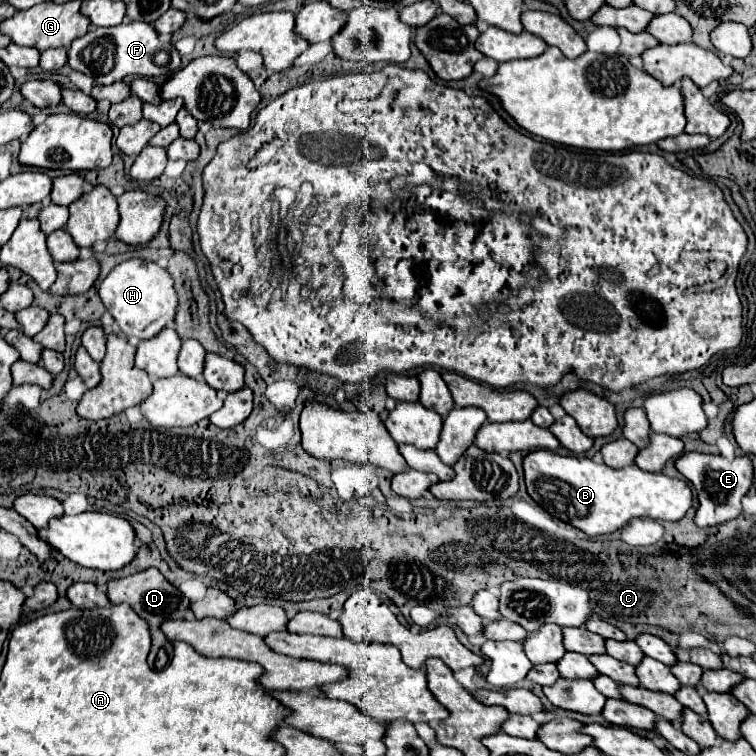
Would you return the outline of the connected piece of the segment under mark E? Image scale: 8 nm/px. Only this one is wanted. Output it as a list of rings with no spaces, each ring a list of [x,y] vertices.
[[[687,451],[675,461],[675,469],[693,483],[699,499],[699,507],[695,513],[697,527],[713,527],[735,519],[741,513],[741,497],[749,491],[753,483],[753,467],[749,455],[739,455],[727,459],[723,455],[709,455],[699,451]]]

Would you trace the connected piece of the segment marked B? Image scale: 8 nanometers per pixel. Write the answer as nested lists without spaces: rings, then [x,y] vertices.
[[[539,449],[525,455],[523,471],[525,471],[527,493],[537,505],[541,505],[547,513],[557,517],[559,521],[565,521],[591,537],[613,533],[635,517],[649,517],[657,521],[679,521],[691,507],[691,489],[685,481],[667,477],[665,473],[647,473],[637,465],[611,469],[605,463],[595,463],[593,459],[587,457],[563,457],[553,451]]]

